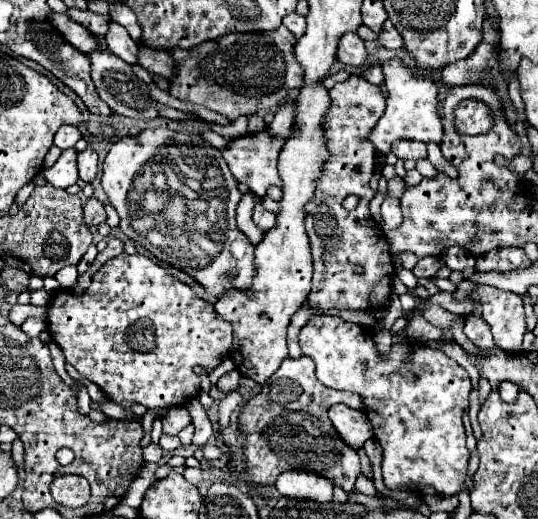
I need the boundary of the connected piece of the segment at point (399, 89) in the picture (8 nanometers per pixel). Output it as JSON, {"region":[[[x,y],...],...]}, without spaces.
{"region":[[[392,57],[384,61],[382,65],[384,73],[384,85],[388,89],[386,97],[386,113],[374,127],[370,141],[374,143],[376,151],[382,155],[388,155],[392,149],[392,141],[398,139],[412,139],[422,143],[442,143],[444,129],[442,119],[438,115],[438,81],[432,77],[432,73],[414,73],[404,59]]]}

